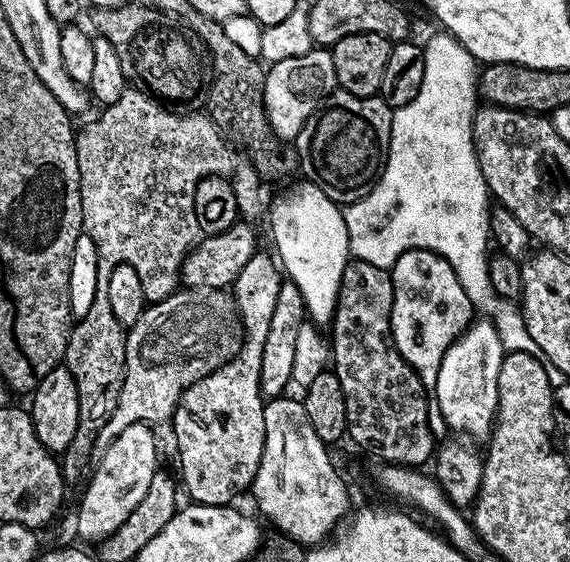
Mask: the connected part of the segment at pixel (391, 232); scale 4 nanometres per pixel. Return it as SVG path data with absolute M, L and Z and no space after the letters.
M437 33L422 46L425 52L424 78L419 92L408 104L392 112L389 152L377 181L360 201L345 207L350 253L357 261L376 264L376 268L385 270L393 268L396 260L409 250L430 250L440 255L448 260L452 272L456 272L456 280L460 280L460 288L464 288L471 306L496 328L503 351L540 355L540 344L532 340L521 309L498 295L496 288L492 288L492 280L488 280L486 245L489 247L492 242L492 195L482 176L472 136L474 113L478 108L478 62L450 34Z

